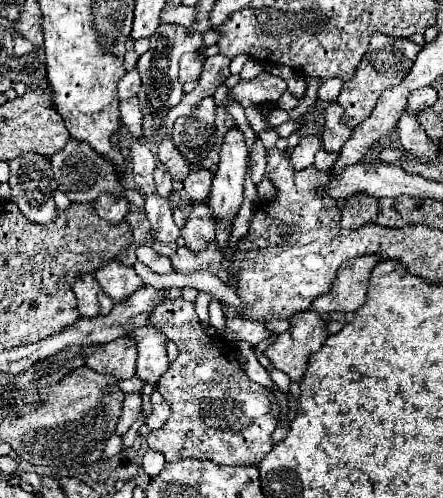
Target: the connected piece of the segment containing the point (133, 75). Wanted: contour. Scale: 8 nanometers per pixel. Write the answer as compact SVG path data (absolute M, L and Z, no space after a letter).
M137 70L127 72L119 82L119 98L135 98L141 90L141 78Z

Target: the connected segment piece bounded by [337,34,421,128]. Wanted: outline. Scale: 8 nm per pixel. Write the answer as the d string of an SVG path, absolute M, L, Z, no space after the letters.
M373 34L369 50L381 50L381 68L377 68L373 64L373 60L369 56L365 56L361 60L361 64L357 66L355 74L351 76L351 80L347 80L343 84L343 90L341 90L341 94L337 98L337 102L345 108L342 121L352 128L361 124L371 114L371 110L375 108L375 102L377 102L379 94L385 88L391 88L391 86L399 84L403 80L403 76L407 76L413 60L415 60L415 56L421 50L421 46L417 46L417 44L413 44L411 40L405 40L405 38L391 38L391 36L385 36L385 34Z

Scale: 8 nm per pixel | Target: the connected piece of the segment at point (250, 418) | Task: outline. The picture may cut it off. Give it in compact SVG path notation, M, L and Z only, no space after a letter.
M183 298L175 300L163 300L159 306L149 316L151 324L159 324L163 332L173 340L179 348L179 356L175 362L169 364L167 372L159 380L159 392L167 400L171 408L171 416L165 422L163 428L151 430L147 434L147 444L151 450L157 450L165 456L167 462L177 462L181 458L207 458L217 464L229 464L229 466L239 466L239 464L259 464L261 458L273 448L271 434L279 424L279 404L273 392L253 380L241 370L235 348L229 346L225 340L217 336L209 336L201 326L199 326L195 306Z

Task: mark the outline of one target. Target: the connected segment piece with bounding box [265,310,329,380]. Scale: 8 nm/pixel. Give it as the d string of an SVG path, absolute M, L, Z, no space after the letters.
M298 312L291 318L291 326L289 330L277 334L277 340L265 350L265 354L269 356L271 360L271 366L273 368L279 368L283 370L285 374L289 374L291 380L301 380L301 376L305 374L305 366L307 366L307 358L311 352L317 352L321 346L323 346L323 340L329 336L329 330L327 330L327 324L329 320L323 318L323 314L319 312Z

